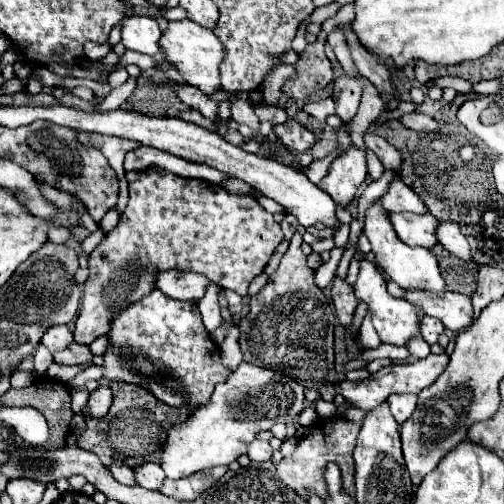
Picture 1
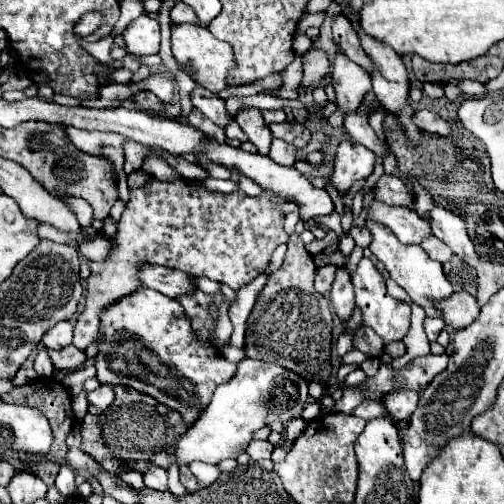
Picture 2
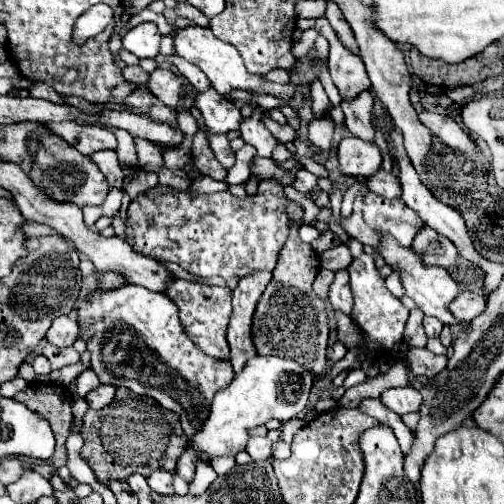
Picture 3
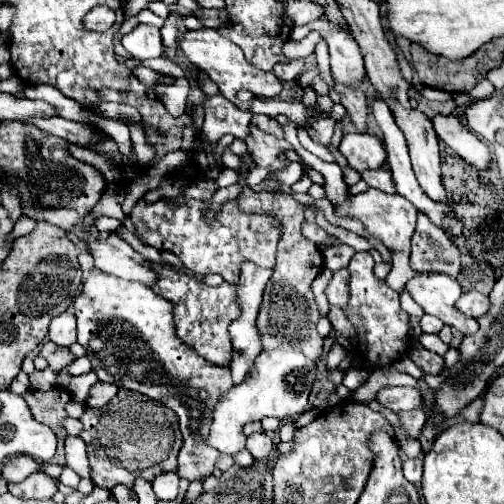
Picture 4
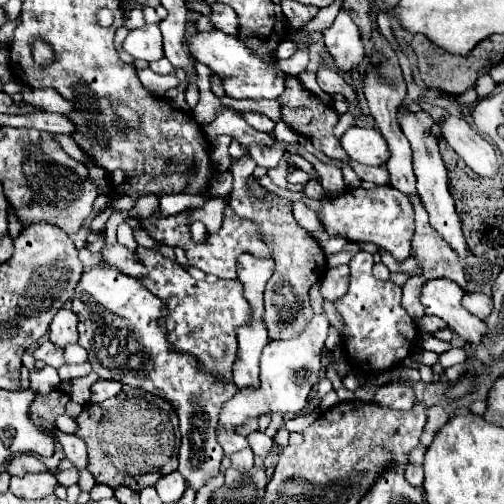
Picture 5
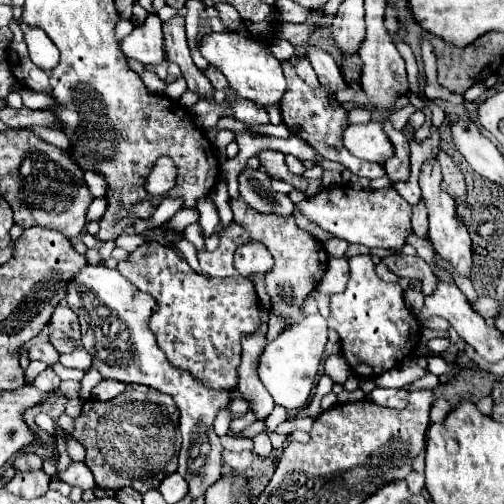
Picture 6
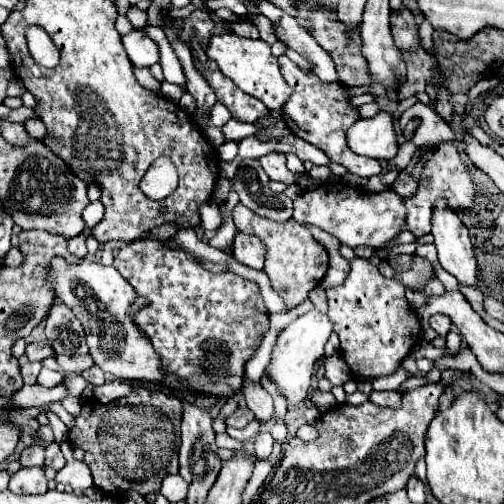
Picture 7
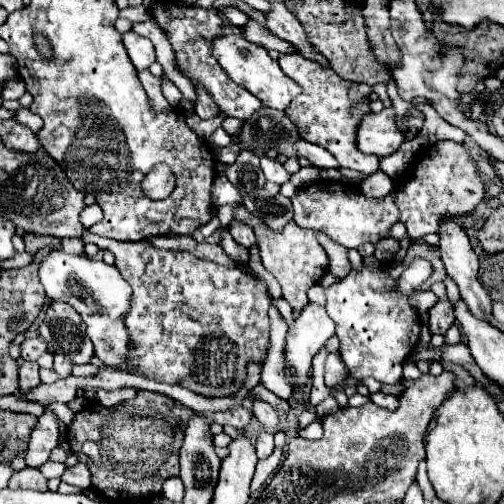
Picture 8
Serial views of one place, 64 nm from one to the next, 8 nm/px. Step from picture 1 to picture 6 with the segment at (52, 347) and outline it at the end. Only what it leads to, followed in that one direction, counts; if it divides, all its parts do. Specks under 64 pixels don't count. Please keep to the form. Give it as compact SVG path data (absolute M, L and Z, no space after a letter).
M58 306L56 312L52 314L48 328L50 328L50 342L60 354L72 352L74 348L80 346L78 318L70 308Z

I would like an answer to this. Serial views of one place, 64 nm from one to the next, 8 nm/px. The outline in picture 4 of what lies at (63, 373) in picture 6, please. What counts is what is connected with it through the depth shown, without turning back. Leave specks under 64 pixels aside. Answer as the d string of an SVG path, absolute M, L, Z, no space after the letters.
M82 356L82 358L76 358L68 368L66 368L72 376L76 376L76 374L84 374L84 372L90 372L92 368L90 368L90 360L86 358L86 356Z

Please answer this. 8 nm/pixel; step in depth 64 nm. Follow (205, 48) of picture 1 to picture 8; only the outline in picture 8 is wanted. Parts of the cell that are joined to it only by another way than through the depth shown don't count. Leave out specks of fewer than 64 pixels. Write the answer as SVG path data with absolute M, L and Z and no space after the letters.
M224 34L218 36L212 42L212 56L218 60L218 64L224 68L224 72L242 88L246 88L250 94L254 94L258 100L262 100L264 106L276 108L276 110L286 110L288 104L296 94L300 94L300 86L292 84L284 72L280 72L280 66L276 60L268 56L268 50L260 44L248 42L240 34Z

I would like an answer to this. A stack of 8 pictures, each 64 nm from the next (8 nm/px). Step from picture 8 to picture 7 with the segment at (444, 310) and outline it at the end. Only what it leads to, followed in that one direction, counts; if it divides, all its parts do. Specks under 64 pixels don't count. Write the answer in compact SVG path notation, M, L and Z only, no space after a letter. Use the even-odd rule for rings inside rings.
M438 278L430 279L425 285L424 289L420 291L420 294L433 296L433 295L442 295L445 292L443 284L438 280ZM436 314L436 316L432 316L432 318L430 318L430 326L432 326L440 336L446 336L446 334L448 334L448 330L450 330L450 326L452 326L452 322L450 322L446 316Z

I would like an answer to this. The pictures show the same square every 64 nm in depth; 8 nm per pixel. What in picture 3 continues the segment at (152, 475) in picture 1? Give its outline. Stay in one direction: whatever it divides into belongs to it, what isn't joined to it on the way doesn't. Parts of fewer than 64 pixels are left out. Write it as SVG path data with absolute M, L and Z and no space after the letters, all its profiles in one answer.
M156 470L148 476L148 486L158 494L174 494L172 474L166 470Z

